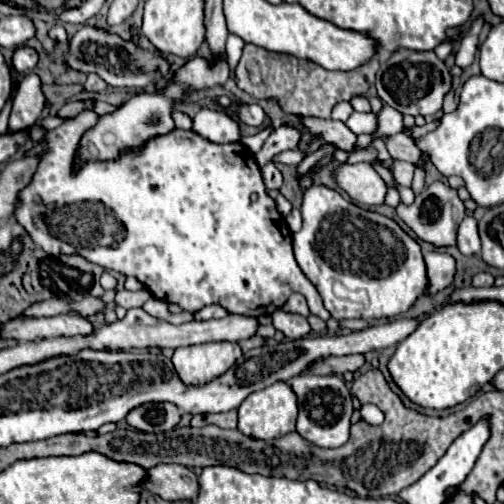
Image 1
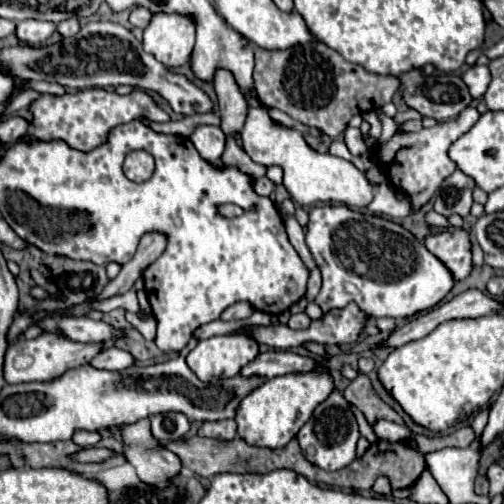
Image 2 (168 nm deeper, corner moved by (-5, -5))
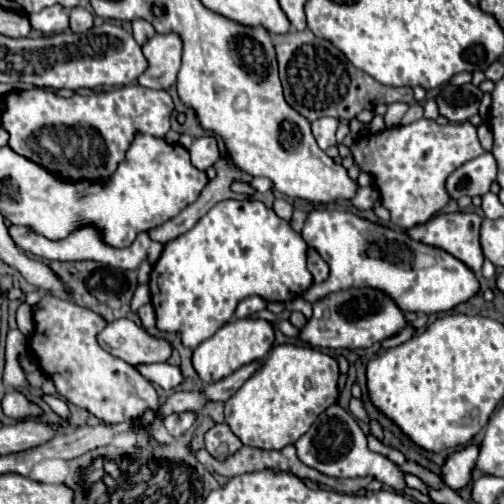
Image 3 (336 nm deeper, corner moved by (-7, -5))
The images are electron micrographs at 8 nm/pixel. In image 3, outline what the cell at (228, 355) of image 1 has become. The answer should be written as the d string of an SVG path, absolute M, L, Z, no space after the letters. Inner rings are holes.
M250 317L232 319L228 325L218 329L210 339L206 339L194 349L192 363L204 383L220 381L220 377L228 377L228 373L234 373L236 369L252 361L262 361L266 353L272 349L272 345L274 345L274 325L270 321Z

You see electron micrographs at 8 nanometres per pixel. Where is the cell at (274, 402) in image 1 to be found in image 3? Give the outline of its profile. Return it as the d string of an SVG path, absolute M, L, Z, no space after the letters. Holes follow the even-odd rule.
M274 345L254 375L226 401L226 423L250 447L282 449L296 443L316 417L338 401L338 363L334 357L302 345Z

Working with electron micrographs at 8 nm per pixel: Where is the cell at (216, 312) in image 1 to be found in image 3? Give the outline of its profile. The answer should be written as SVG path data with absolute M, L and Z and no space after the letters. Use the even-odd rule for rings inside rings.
M252 295L252 297L246 297L244 301L240 301L240 305L236 307L236 317L250 317L250 315L260 313L262 309L266 309L266 299Z

